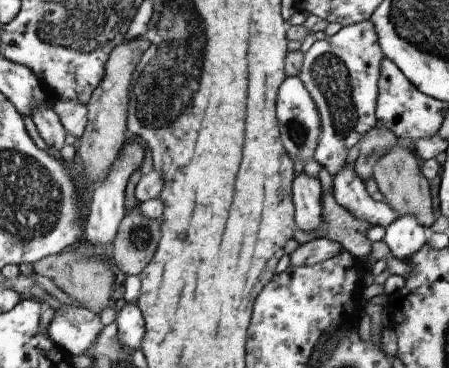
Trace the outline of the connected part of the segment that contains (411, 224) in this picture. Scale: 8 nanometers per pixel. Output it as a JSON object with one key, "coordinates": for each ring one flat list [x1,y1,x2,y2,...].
{"coordinates":[[400,216,388,226,384,242,391,250,390,254,398,260,409,261,429,239,429,230,424,228,416,216]]}

